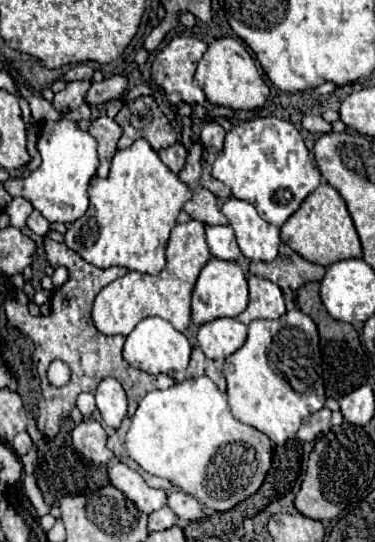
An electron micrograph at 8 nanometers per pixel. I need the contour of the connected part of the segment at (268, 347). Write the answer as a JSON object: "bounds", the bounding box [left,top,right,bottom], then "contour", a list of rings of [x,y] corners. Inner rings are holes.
{"bounds":[223,310,325,446],"contour":[[[289,310],[277,320],[253,320],[249,324],[245,344],[237,352],[233,352],[223,366],[231,412],[243,424],[267,432],[269,440],[281,446],[289,438],[295,438],[299,426],[325,406],[325,388],[319,372],[321,372],[321,354],[319,354],[317,326],[307,314],[299,310]]]}

